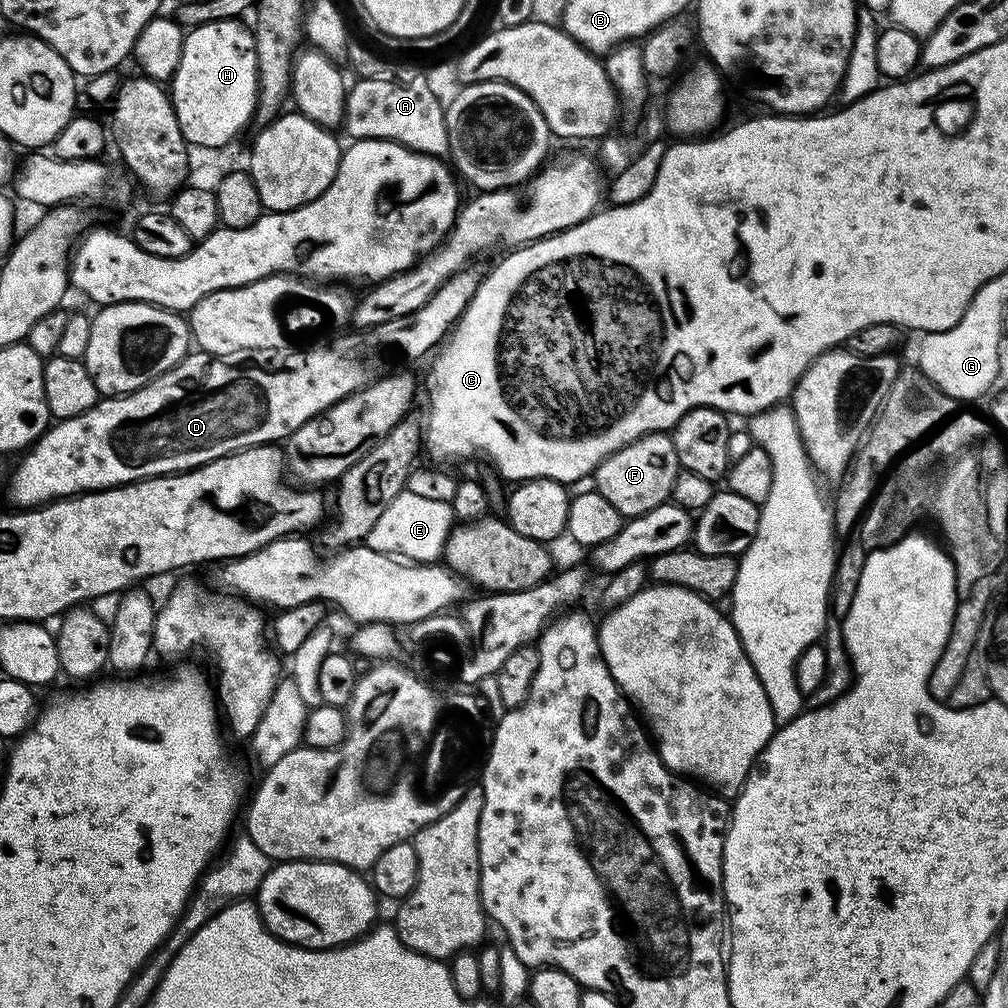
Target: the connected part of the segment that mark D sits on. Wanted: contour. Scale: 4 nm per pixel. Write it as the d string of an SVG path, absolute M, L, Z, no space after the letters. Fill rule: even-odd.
M468 266L445 281L426 305L406 317L354 332L356 334L333 337L332 352L328 354L315 354L309 347L305 347L302 352L276 350L271 354L249 355L248 364L232 364L236 362L214 358L211 352L189 351L168 372L149 381L136 392L102 398L93 408L86 410L86 414L53 423L23 453L24 461L13 470L12 477L8 480L8 500L12 503L9 505L27 510L85 492L98 492L102 488L118 488L121 484L148 480L151 476L188 472L191 468L201 468L212 460L240 452L243 448L287 441L288 435L298 430L298 426L310 422L310 418L320 416L342 398L369 387L366 380L376 374L376 350L384 342L402 342L407 346L408 353L418 356L424 355L434 344L439 345L460 319L461 313L474 298L476 287L480 285L482 272L474 267Z

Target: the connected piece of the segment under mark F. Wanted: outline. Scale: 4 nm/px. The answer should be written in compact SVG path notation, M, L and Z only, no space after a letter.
M655 432L622 446L622 450L610 454L610 458L602 461L594 473L594 491L602 494L602 498L606 498L606 502L610 502L610 506L614 506L621 517L641 516L646 514L646 510L654 510L654 506L669 503L681 473L671 435Z

